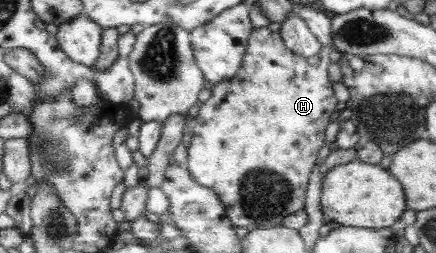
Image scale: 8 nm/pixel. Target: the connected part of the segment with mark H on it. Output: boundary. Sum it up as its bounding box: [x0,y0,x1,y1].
[185,27,339,230]

